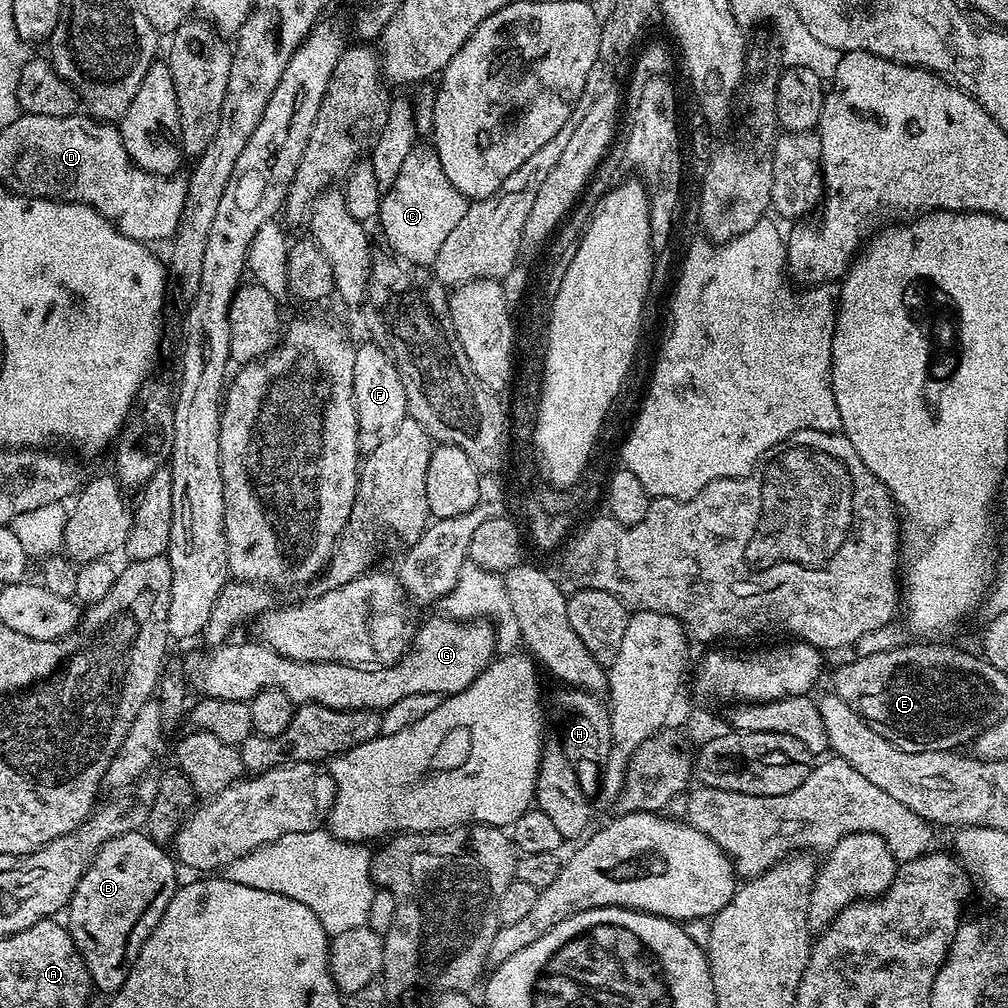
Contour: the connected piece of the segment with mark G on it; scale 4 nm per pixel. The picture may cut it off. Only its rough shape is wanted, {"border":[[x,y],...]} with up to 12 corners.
{"border":[[432,616],[392,664],[298,662],[225,642],[185,662],[201,697],[362,712],[466,690],[486,619]]}

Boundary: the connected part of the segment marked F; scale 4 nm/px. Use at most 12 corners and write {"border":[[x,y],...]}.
{"border":[[357,345],[352,400],[366,454],[407,415],[388,353]]}

